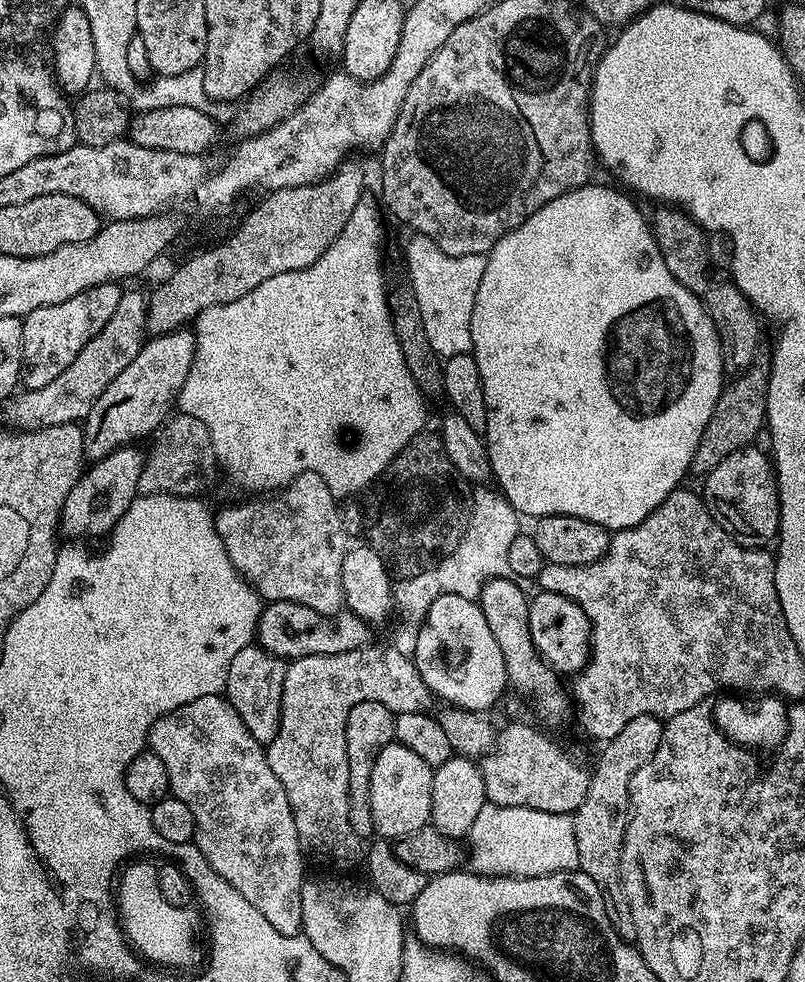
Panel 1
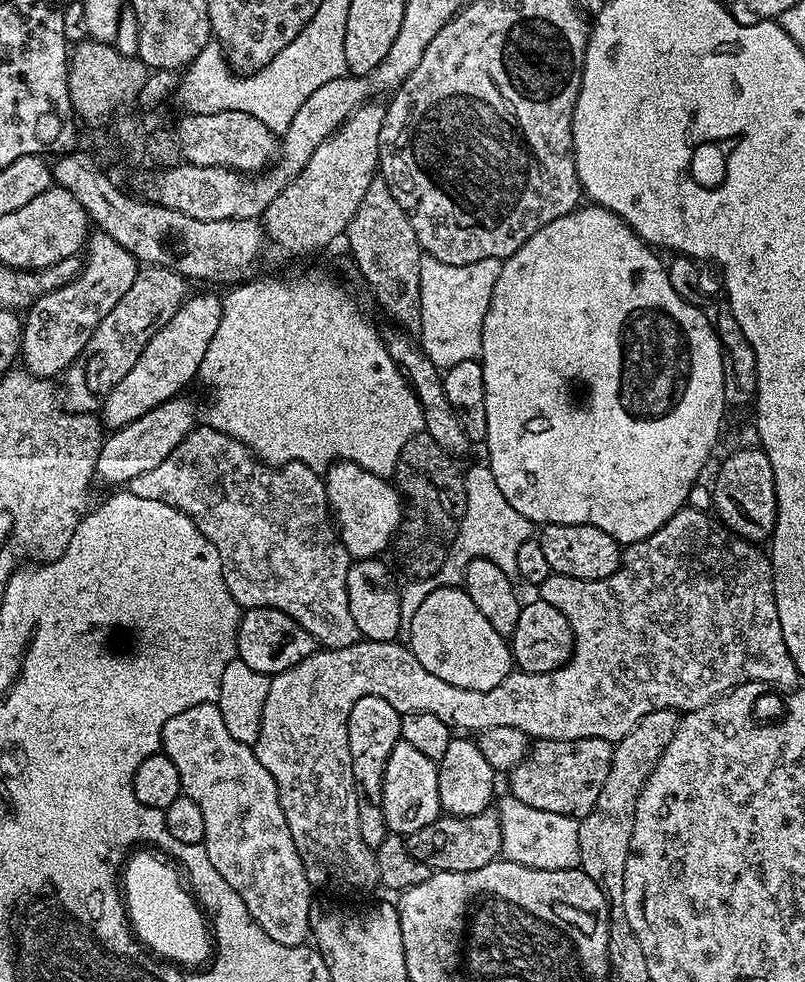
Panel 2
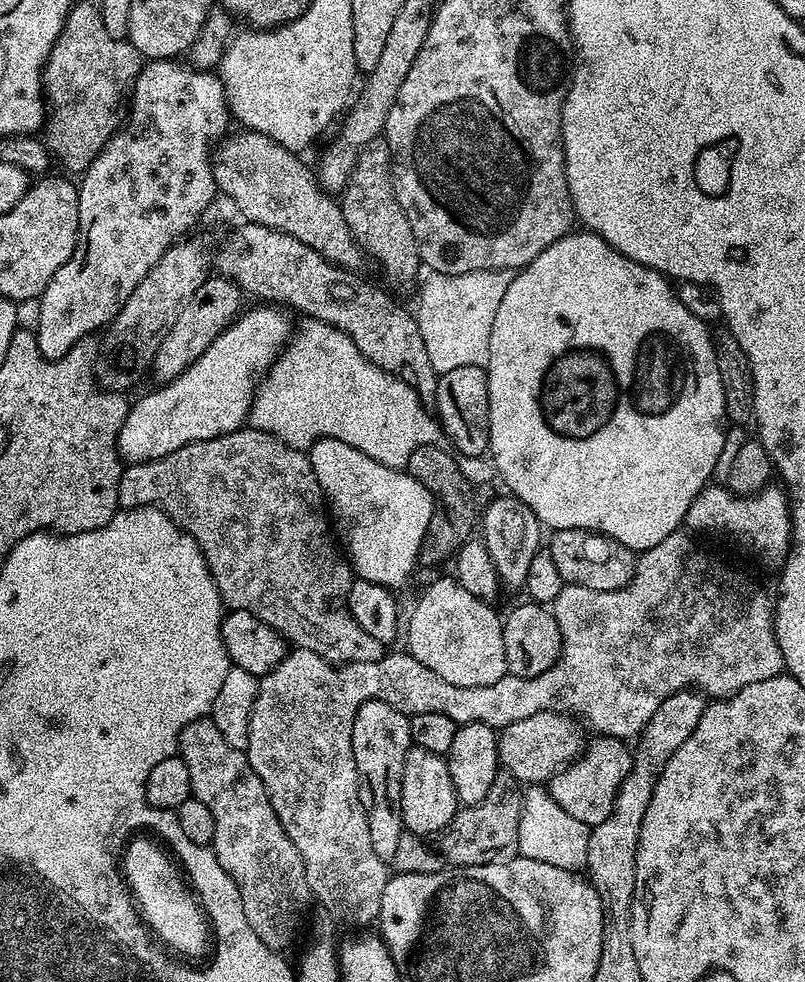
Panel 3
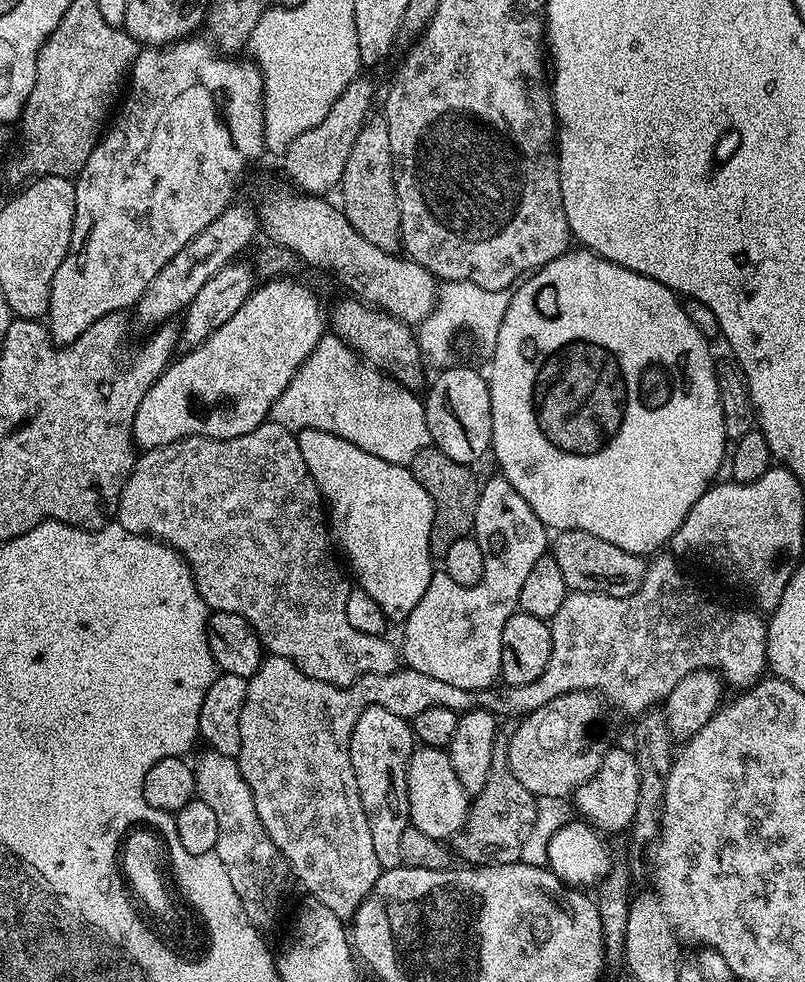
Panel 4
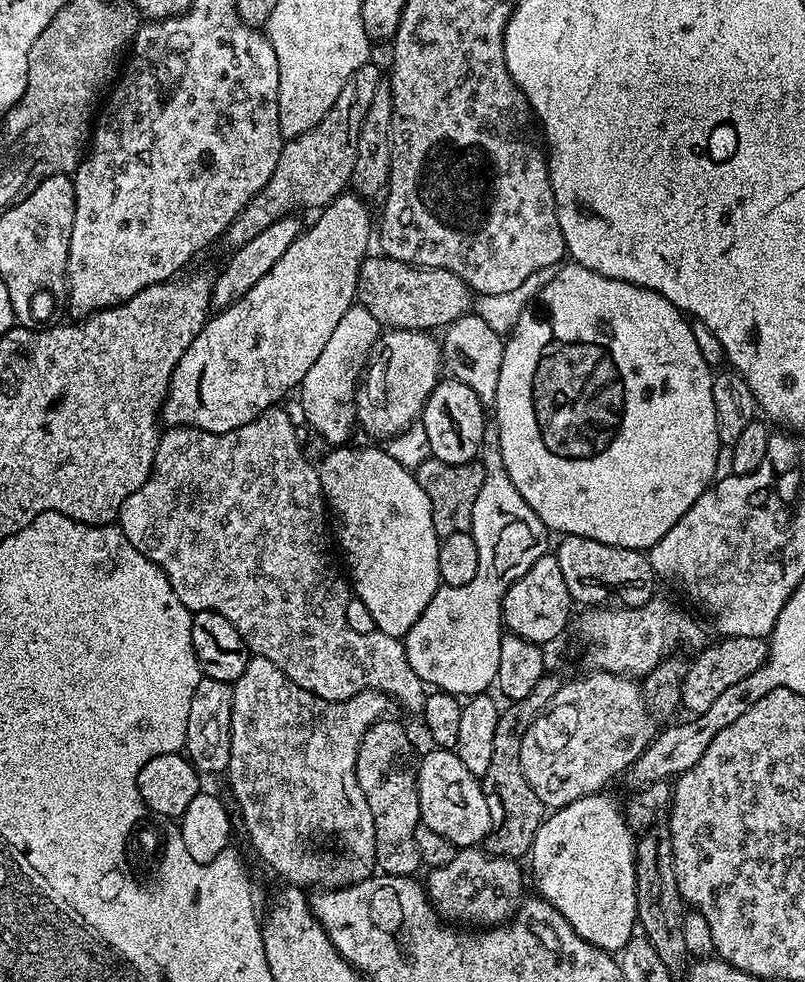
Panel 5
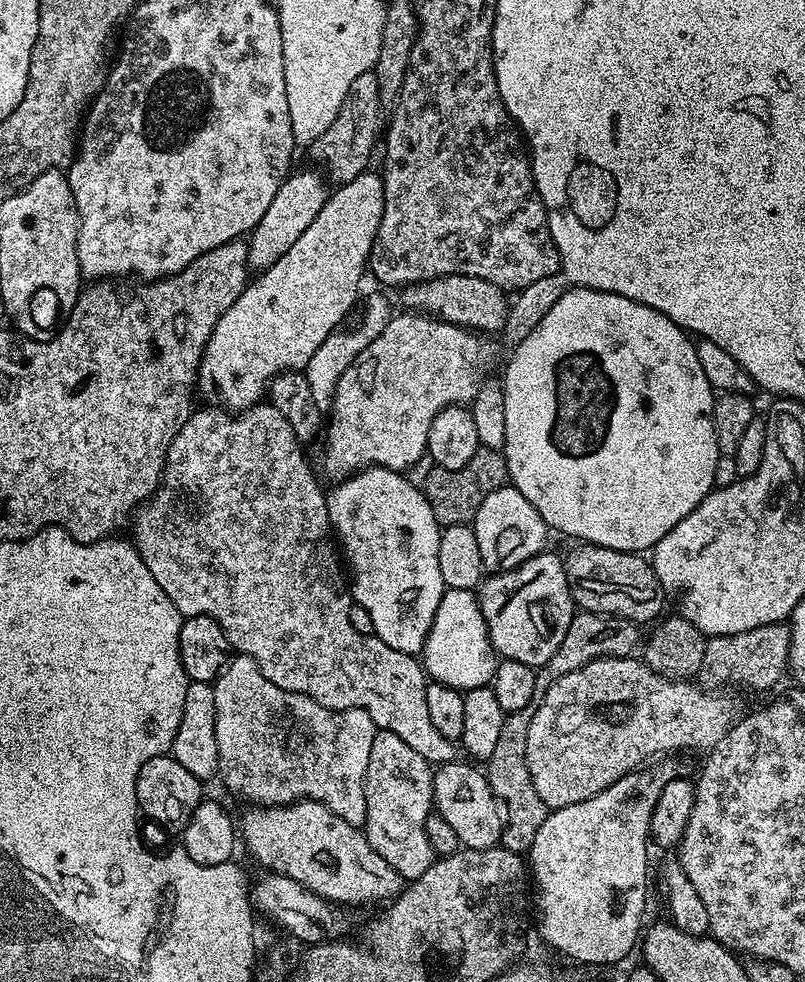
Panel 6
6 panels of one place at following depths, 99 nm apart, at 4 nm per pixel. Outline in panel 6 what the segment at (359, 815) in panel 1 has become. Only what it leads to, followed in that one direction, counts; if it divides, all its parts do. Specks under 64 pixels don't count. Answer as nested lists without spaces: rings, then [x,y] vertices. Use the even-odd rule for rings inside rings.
[[[377,731],[374,746],[370,746],[370,762],[366,766],[364,793],[366,818],[362,825],[364,837],[398,870],[405,882],[422,878],[438,858],[426,838],[426,818],[433,815],[432,774],[433,765],[422,754],[406,746],[398,734]]]

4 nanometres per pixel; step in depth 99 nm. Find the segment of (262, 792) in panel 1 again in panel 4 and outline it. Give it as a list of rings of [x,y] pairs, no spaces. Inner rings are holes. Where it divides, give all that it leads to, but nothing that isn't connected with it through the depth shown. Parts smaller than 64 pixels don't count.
[[[204,750],[194,760],[194,771],[196,796],[206,802],[218,818],[215,854],[222,858],[222,866],[226,866],[226,874],[230,874],[230,882],[242,902],[246,918],[250,918],[255,928],[267,929],[267,924],[279,918],[284,895],[288,892],[290,869],[286,858],[278,846],[274,846],[270,834],[266,834],[262,826],[262,818],[258,818],[258,810],[254,810],[254,794],[250,794],[250,786],[246,786],[246,778],[242,778],[237,757]]]

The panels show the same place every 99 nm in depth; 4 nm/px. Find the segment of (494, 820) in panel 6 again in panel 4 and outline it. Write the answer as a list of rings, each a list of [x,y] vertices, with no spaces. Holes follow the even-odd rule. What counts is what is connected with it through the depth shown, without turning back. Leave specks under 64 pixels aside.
[[[417,747],[408,763],[406,786],[411,827],[422,830],[422,834],[430,834],[430,838],[442,841],[455,837],[468,817],[470,797],[466,790],[462,790],[458,774],[454,774],[454,766],[450,766],[447,751],[443,748]]]

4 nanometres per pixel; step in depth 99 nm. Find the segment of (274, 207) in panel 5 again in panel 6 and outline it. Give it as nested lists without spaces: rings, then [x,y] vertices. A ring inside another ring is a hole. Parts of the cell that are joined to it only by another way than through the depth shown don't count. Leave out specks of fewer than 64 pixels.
[[[375,71],[358,74],[358,78],[354,78],[354,82],[350,82],[350,90],[346,94],[334,122],[330,122],[330,126],[326,126],[323,134],[310,146],[313,158],[321,164],[319,167],[323,169],[327,179],[333,185],[345,184],[358,178],[358,174],[369,171],[371,164],[368,163],[372,160],[372,151],[378,148],[378,141],[382,136],[380,111],[382,111],[382,105]]]

